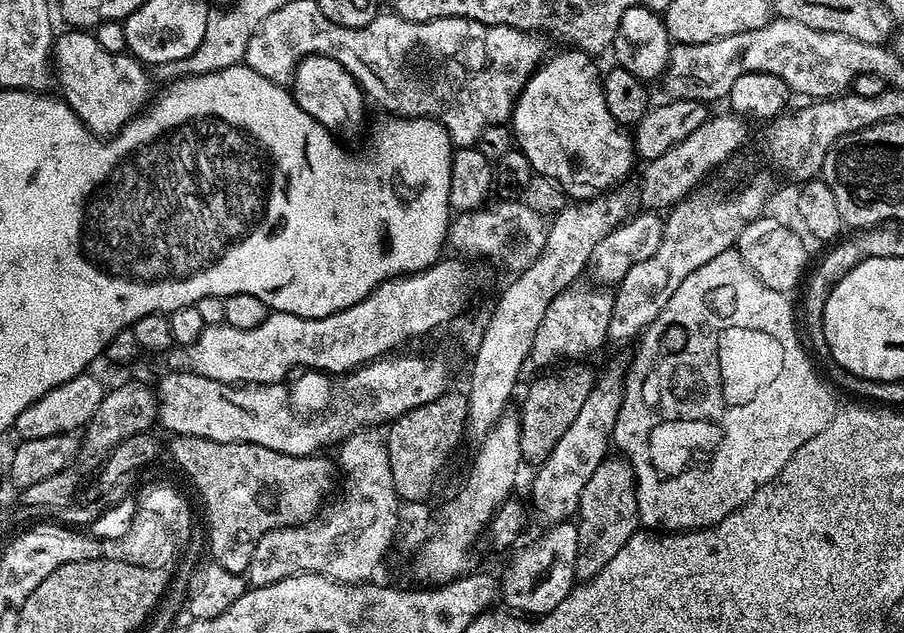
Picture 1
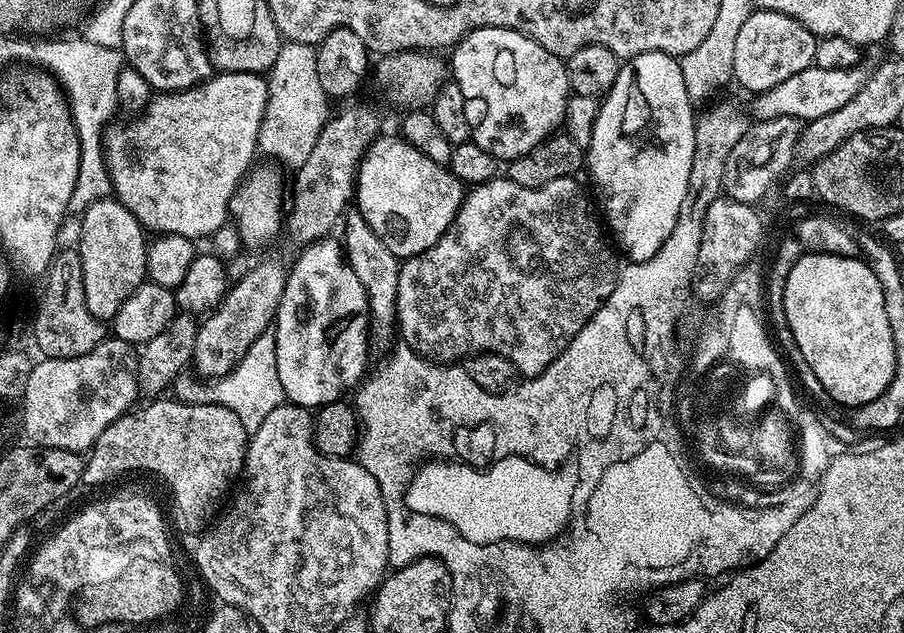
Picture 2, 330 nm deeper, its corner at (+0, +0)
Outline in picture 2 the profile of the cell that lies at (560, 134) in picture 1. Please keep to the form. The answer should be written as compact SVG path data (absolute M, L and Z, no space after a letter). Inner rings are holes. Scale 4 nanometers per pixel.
M475 28L473 32L464 34L451 49L450 55L450 76L462 90L465 101L481 100L484 103L484 117L477 124L475 121L470 132L471 143L482 146L482 150L495 156L497 161L507 162L526 154L565 123L564 115L570 97L568 65L528 36L505 28Z

